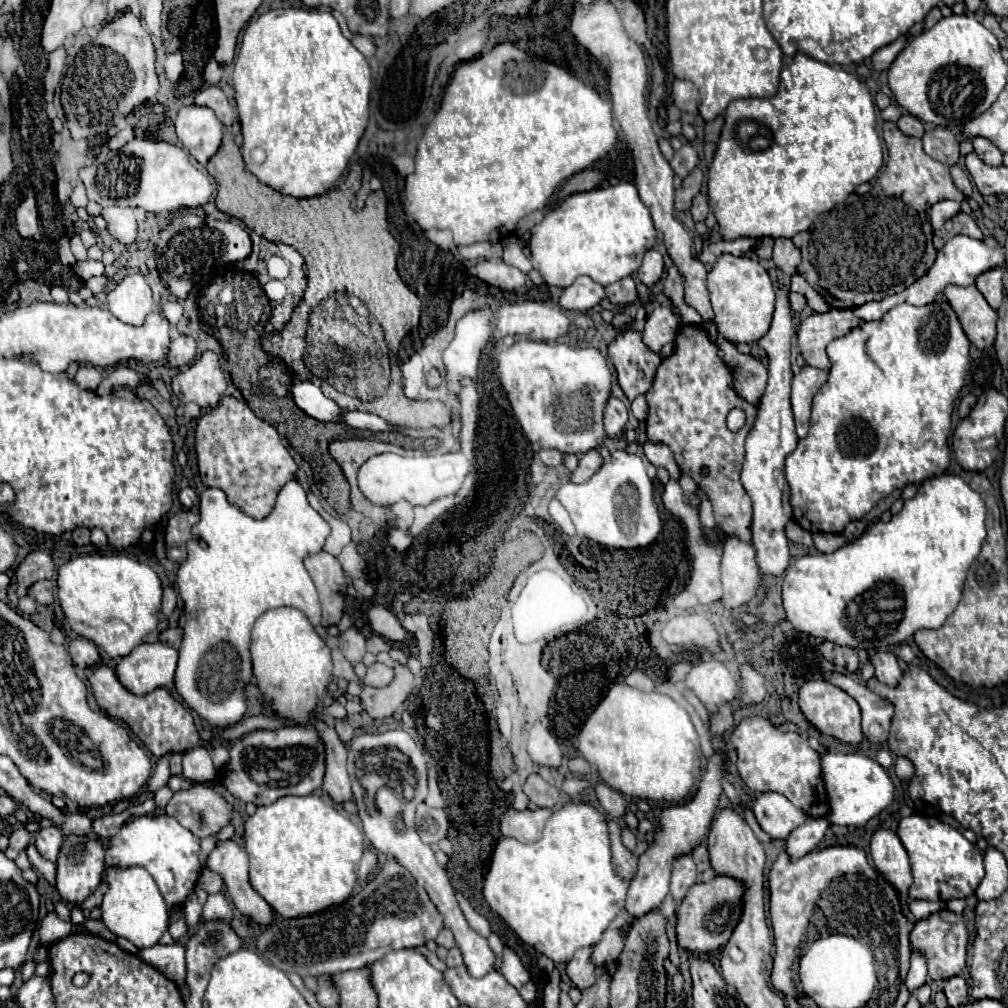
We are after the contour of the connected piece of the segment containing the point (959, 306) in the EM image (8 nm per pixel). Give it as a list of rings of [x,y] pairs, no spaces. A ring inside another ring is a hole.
[[[946,286],[946,300],[958,314],[968,340],[978,348],[990,348],[996,338],[996,310],[984,300],[976,286]]]

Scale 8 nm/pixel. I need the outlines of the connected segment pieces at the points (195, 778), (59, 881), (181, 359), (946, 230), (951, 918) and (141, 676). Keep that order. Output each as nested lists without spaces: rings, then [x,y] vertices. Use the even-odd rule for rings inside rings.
[[[198,746],[182,754],[182,766],[184,766],[184,778],[192,782],[210,782],[216,778],[216,768],[212,764],[212,758],[206,748]]]
[[[66,836],[64,846],[60,850],[56,874],[56,888],[62,900],[68,904],[82,904],[100,886],[104,868],[104,848],[100,842],[90,840],[86,836]]]
[[[178,332],[172,334],[170,342],[170,352],[168,352],[168,362],[174,368],[182,368],[192,364],[196,358],[196,340],[190,336],[182,336]]]
[[[958,212],[938,232],[934,232],[934,246],[936,246],[936,250],[940,250],[956,234],[968,234],[972,238],[982,238],[982,230],[974,222],[974,218],[970,214],[966,214],[966,212]]]
[[[940,910],[922,920],[918,920],[910,932],[910,944],[922,950],[928,958],[928,974],[932,980],[946,980],[960,974],[966,968],[966,948],[968,948],[968,928],[962,914]]]
[[[164,642],[140,644],[140,646],[136,646],[136,650],[132,650],[132,654],[120,658],[120,662],[116,666],[116,674],[118,674],[120,682],[132,694],[146,694],[146,692],[152,692],[154,688],[162,688],[162,686],[168,686],[174,682],[176,662],[178,662],[178,650],[174,650],[172,646],[168,646]]]

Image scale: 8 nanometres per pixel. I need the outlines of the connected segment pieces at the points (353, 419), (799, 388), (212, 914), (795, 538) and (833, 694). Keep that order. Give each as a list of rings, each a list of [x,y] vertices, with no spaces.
[[[346,412],[344,422],[352,428],[366,428],[372,432],[390,432],[390,430],[398,430],[394,424],[386,422],[384,418],[370,414],[370,412]]]
[[[804,366],[800,374],[796,374],[792,380],[792,412],[796,420],[798,438],[804,438],[808,434],[812,398],[826,380],[828,380],[828,372],[812,366]]]
[[[216,892],[216,894],[208,896],[202,916],[204,916],[204,920],[220,920],[220,922],[230,924],[232,916],[234,916],[234,908],[230,906],[230,902],[226,900],[226,896],[222,892]]]
[[[793,520],[787,524],[785,533],[787,538],[796,544],[802,544],[807,548],[814,545],[812,533],[804,530],[797,522]]]
[[[808,680],[798,690],[798,704],[802,714],[810,724],[814,724],[820,732],[834,736],[846,744],[858,744],[862,740],[862,728],[860,728],[860,706],[858,702],[848,696],[838,686],[826,682],[826,680]]]

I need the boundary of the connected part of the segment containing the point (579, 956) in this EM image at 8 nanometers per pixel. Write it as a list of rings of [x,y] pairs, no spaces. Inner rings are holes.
[[[592,948],[578,950],[566,966],[566,974],[570,976],[570,980],[574,982],[574,986],[578,990],[586,990],[596,980],[596,968],[594,968],[594,964],[590,962],[590,956],[588,956],[590,952],[592,952]]]

